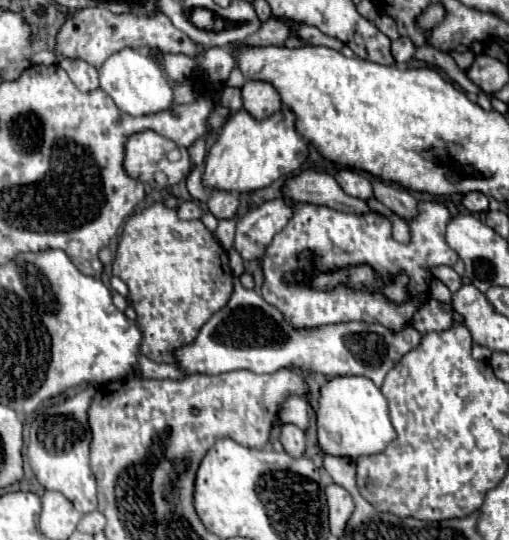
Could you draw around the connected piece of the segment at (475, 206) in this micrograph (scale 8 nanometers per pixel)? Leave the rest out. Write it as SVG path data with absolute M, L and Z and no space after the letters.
M481 192L465 194L461 202L463 202L463 206L465 206L469 212L485 212L485 210L489 210L489 200L487 200L487 196L481 194Z

